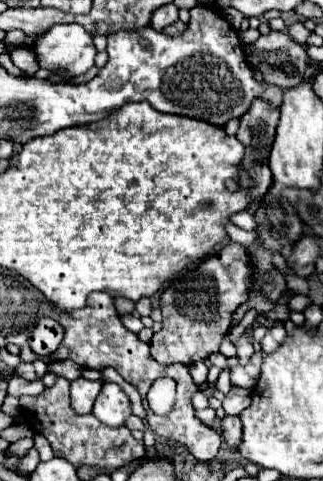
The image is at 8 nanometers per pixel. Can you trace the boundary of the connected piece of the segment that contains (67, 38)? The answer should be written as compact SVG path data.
M55 24L39 38L35 52L41 68L65 68L71 76L85 74L97 54L93 36L79 24Z

